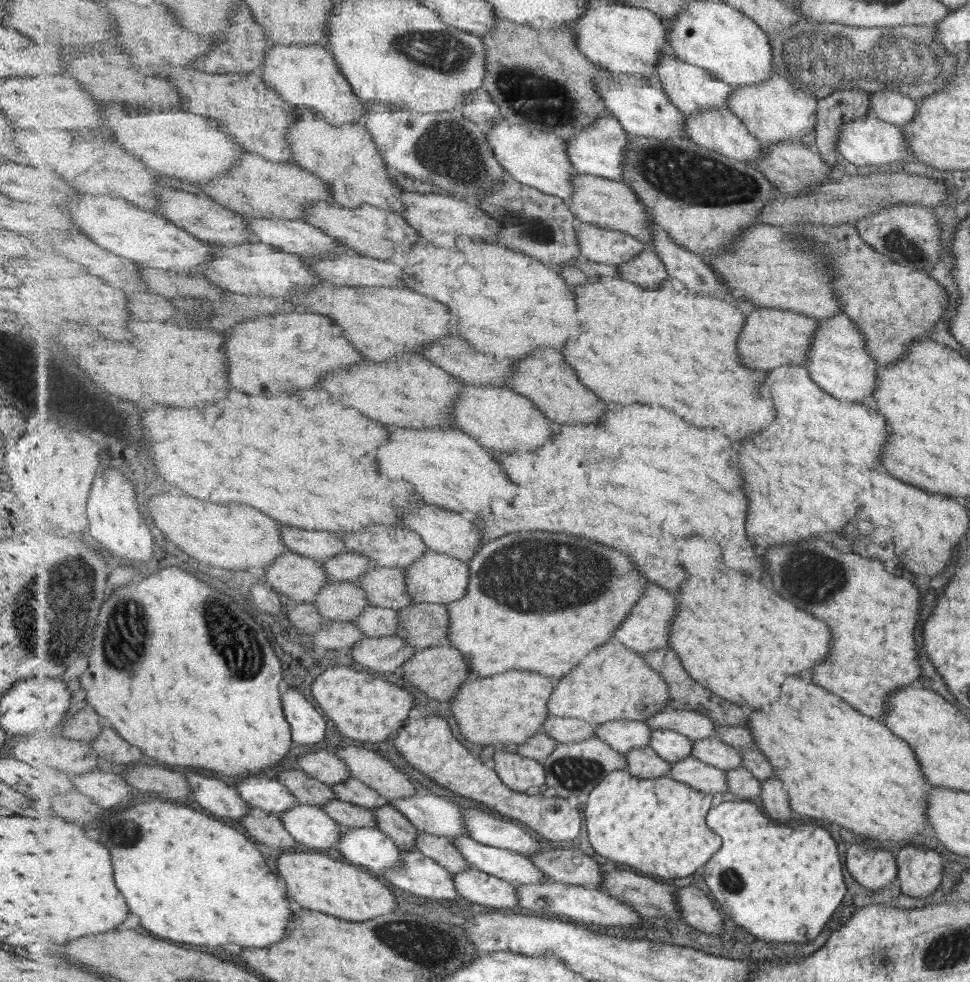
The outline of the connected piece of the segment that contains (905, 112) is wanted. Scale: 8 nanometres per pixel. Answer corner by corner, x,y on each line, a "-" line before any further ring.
884,86
880,91
874,92
872,107
882,121
900,128
911,122
918,110
916,101
897,89

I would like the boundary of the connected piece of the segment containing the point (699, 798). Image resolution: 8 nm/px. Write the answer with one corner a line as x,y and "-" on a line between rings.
627,769
613,771
590,792
590,796
584,816
594,851
613,862
621,862
644,874
655,875
662,881
689,878
701,866
705,866
723,844
721,836
708,824
708,814
713,808
713,794
697,790
670,775
645,780
633,776

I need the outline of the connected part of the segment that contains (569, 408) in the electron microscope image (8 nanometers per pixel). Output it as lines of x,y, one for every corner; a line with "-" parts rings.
555,348
537,350
533,356
523,360
521,366
507,377
506,388
513,388
529,397
556,425
593,424
605,418
605,412
609,411
609,406
600,396
581,384
575,368
569,366
565,356

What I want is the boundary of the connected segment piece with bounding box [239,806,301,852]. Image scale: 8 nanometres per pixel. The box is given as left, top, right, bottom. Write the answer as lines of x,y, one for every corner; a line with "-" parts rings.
251,806
250,811
239,821
250,837
267,847
283,850
283,852
288,848
295,849
295,846
301,848
276,813
271,813
261,807

